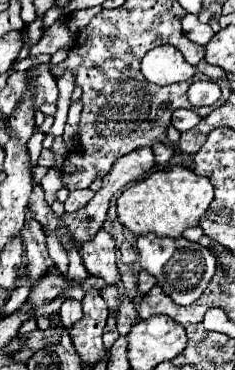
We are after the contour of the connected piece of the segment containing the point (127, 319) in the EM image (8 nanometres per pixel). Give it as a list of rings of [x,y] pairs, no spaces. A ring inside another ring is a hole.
[[[121,301],[117,307],[117,331],[127,335],[127,331],[137,323],[137,311],[131,301]]]

